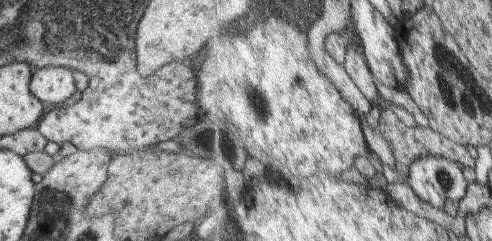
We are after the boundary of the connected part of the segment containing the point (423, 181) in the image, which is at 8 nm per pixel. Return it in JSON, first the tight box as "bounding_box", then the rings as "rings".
{"bounding_box":[407,155,471,210],"rings":[[[441,155],[425,156],[409,166],[407,181],[415,194],[444,210],[447,200],[459,204],[469,194],[471,183],[464,169],[463,165]]]}

